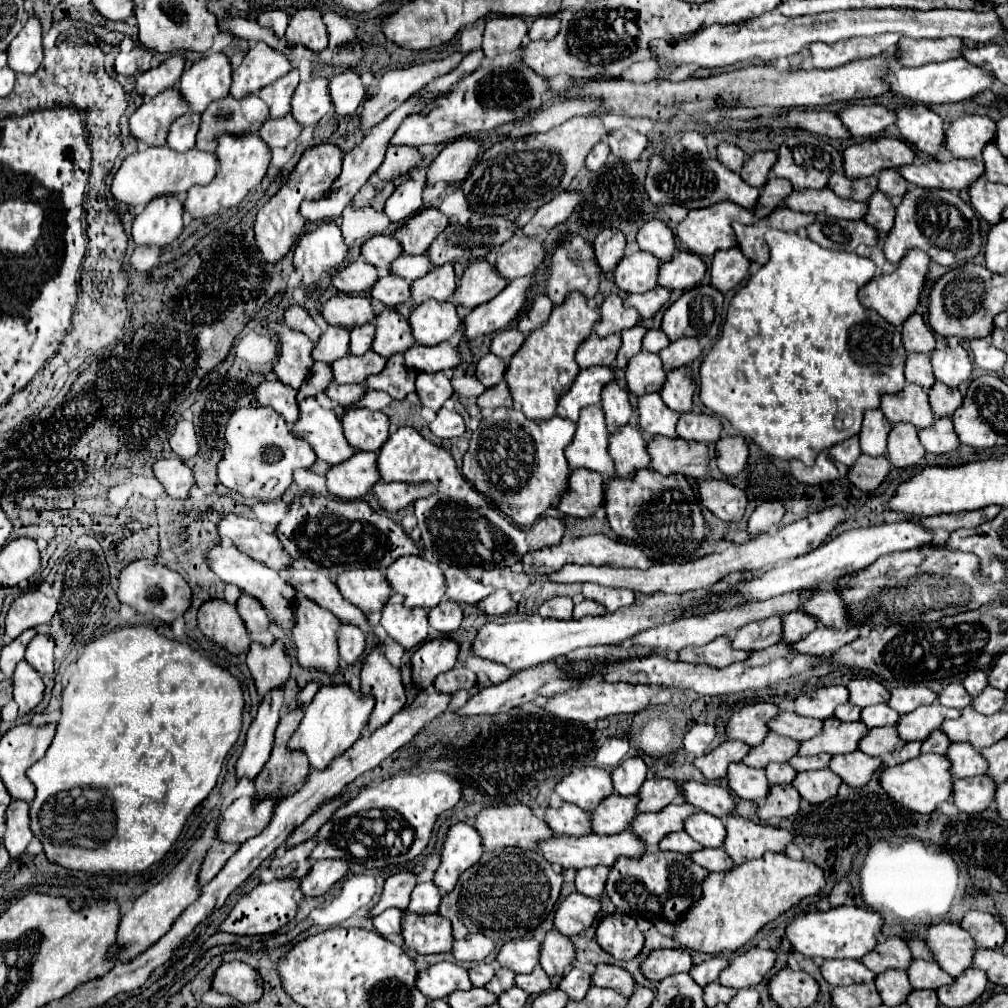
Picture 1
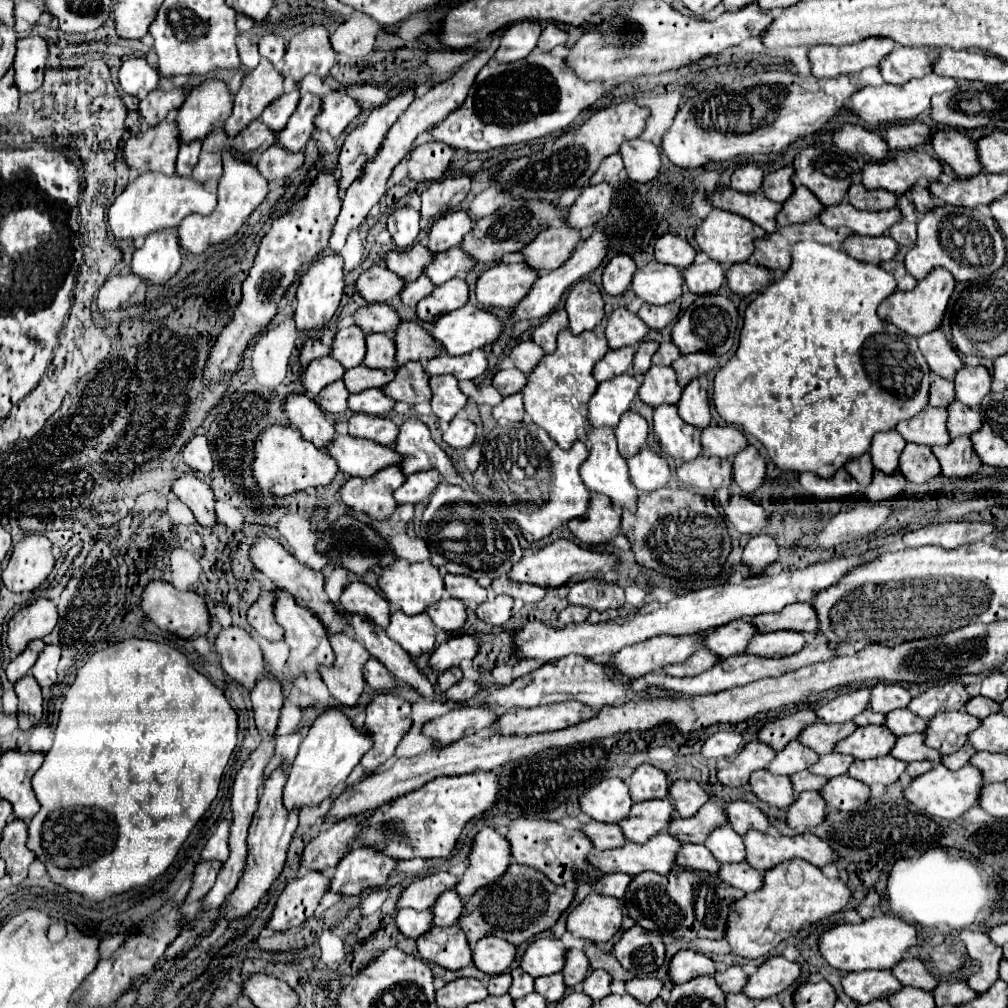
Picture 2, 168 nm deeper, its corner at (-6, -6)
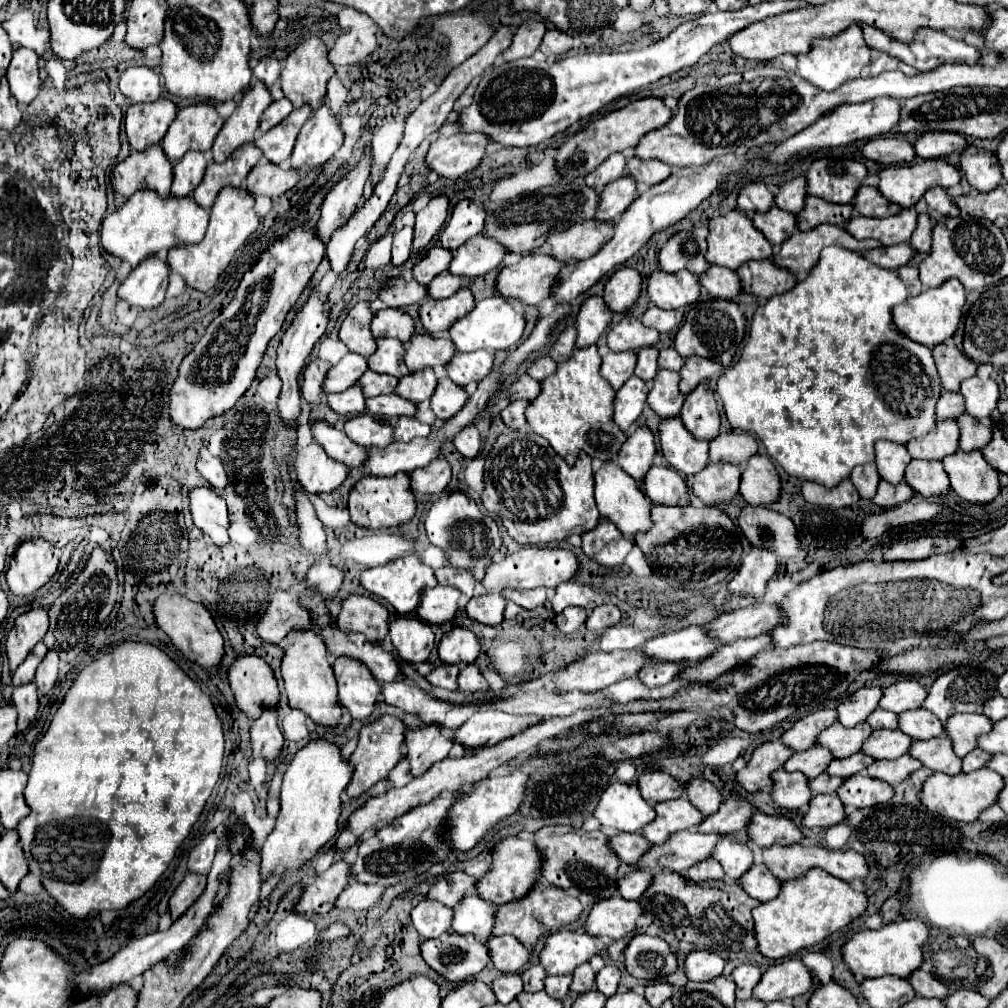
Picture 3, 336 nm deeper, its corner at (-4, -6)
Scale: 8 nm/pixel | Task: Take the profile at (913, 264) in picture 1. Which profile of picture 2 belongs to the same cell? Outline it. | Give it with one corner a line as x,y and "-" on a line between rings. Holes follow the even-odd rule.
932,268
926,278
918,280
914,290
910,290
910,292
900,292
900,290
892,292
888,296
888,300
884,300
878,306
878,316
882,320
888,320
890,324
896,324
900,330
904,330
904,332
918,338
918,336
928,334
928,332
932,332
940,326
952,290
954,290
954,276
944,268

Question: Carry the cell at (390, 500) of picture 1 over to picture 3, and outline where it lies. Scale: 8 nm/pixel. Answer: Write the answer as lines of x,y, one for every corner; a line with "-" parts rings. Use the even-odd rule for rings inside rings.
440,456
436,460
432,460
428,466
414,470
410,474
410,478
412,478
412,490
416,496
438,494
450,484
452,472
450,472
448,460
444,456

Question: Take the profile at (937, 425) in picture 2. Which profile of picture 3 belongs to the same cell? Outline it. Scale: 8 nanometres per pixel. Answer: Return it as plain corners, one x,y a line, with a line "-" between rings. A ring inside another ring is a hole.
944,420
938,422
938,428
930,436
924,436
924,440
910,440
906,448
912,458
942,460
958,450
958,438
960,438
958,424
952,420

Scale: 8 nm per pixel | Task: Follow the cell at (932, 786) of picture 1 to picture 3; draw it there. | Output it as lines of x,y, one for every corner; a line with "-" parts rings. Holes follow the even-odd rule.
982,768
978,772
958,774
958,776
934,772
924,782
920,802
944,818
958,820
958,822
974,822
986,808
990,808
998,800
998,794
1002,792
1002,788
1004,788
1004,778
990,768

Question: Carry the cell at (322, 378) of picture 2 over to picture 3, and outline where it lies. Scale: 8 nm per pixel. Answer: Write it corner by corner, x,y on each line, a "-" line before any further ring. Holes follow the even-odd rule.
346,354
336,366
326,374
326,392
344,392
358,384
360,376
368,370
368,360
360,354

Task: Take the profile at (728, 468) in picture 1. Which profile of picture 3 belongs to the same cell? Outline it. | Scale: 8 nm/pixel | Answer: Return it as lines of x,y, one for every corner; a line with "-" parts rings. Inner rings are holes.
752,456
742,466
740,494
750,506
770,506
780,496
780,476
768,456

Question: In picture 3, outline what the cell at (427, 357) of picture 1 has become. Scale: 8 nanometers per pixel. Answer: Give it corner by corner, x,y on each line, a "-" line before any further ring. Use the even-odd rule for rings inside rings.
456,352
454,358
450,360
450,364
446,366
448,376
460,384
466,386
468,382
478,382
482,380
482,376
488,376
494,364
494,354
492,352

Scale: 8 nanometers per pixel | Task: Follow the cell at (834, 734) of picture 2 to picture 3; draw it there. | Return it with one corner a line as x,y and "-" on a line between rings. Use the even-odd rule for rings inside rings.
832,724
830,728
826,728
826,732
822,732
822,736
818,738
818,744
830,748
836,758
848,758
862,750
864,740
872,732
874,730
870,724
858,724
854,728
846,728
842,724

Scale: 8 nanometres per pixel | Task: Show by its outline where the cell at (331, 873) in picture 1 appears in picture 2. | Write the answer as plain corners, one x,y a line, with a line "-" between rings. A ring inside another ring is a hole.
352,848
336,866
334,876
330,878
330,892
356,896
366,888
384,886
394,868
396,860
388,860
388,856
376,856
376,852

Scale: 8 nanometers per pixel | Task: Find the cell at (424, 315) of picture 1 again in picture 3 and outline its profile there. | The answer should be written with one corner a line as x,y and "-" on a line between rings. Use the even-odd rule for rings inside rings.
492,296
476,302
476,308
450,328
450,338
460,352
474,352
474,350
496,352
496,350
508,350
514,344
518,344
524,326
526,326
526,318
522,312
514,310
514,306
506,298

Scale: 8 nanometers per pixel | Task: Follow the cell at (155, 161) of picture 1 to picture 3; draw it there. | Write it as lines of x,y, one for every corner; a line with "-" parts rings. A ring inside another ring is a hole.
150,190
136,192
130,196
122,208
118,208
114,214
108,214
102,224
102,248
104,252
112,254
114,258
120,258
130,264
130,268
136,268
142,260
150,256
158,256
162,252
168,252
178,242
182,244
198,244
208,226
208,210
198,208
192,198
166,198
154,196

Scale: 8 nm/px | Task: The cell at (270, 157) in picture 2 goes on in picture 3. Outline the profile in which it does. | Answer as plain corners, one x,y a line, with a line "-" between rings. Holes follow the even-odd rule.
260,162
246,178
246,190
252,196
268,196
278,198
288,192
298,182
298,174
294,170
282,170
280,166

